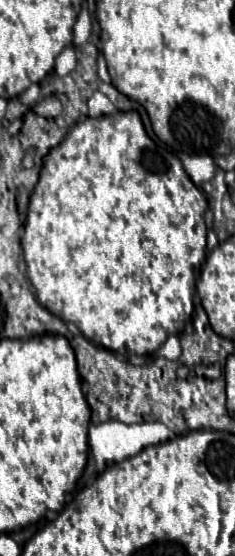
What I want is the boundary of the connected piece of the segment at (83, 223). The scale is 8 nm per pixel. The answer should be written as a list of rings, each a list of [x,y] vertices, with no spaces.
[[[119,111],[119,113],[97,117],[97,119],[87,117],[85,121],[75,123],[71,131],[65,135],[65,139],[55,149],[51,149],[51,153],[45,157],[45,163],[39,175],[39,183],[33,189],[29,211],[27,211],[27,221],[25,221],[25,233],[21,241],[25,261],[27,261],[27,277],[37,291],[39,303],[47,311],[57,315],[59,319],[65,319],[65,323],[73,323],[93,345],[103,347],[119,357],[121,355],[125,357],[153,355],[165,343],[169,335],[181,333],[185,329],[185,323],[192,317],[197,275],[206,257],[205,213],[207,213],[207,199],[197,189],[197,185],[189,179],[179,157],[159,147],[155,141],[147,137],[137,111]]]

